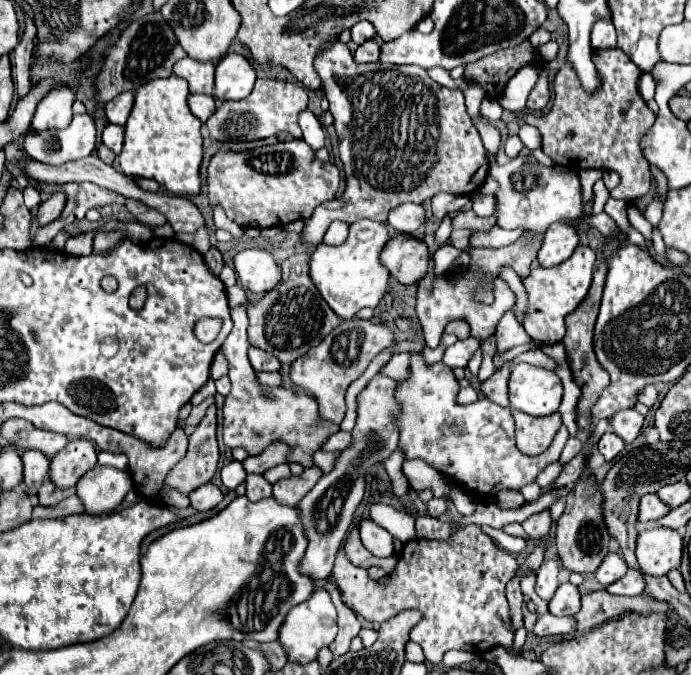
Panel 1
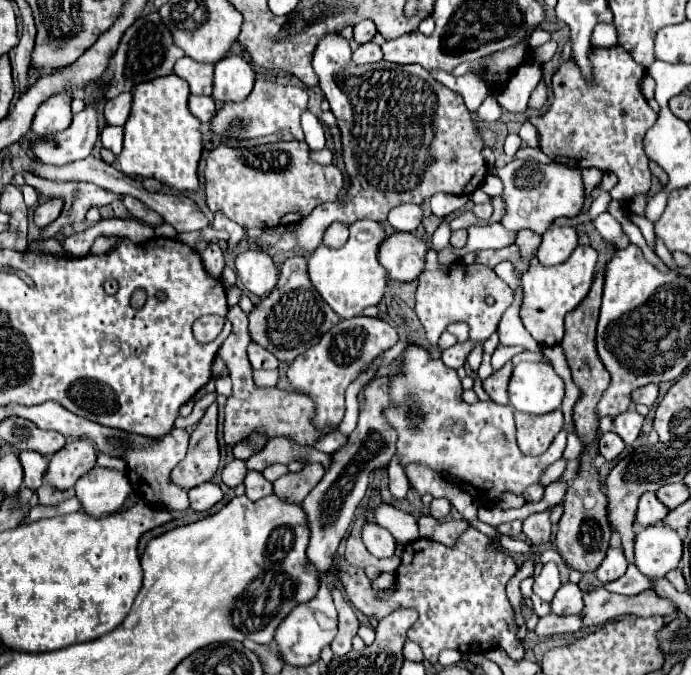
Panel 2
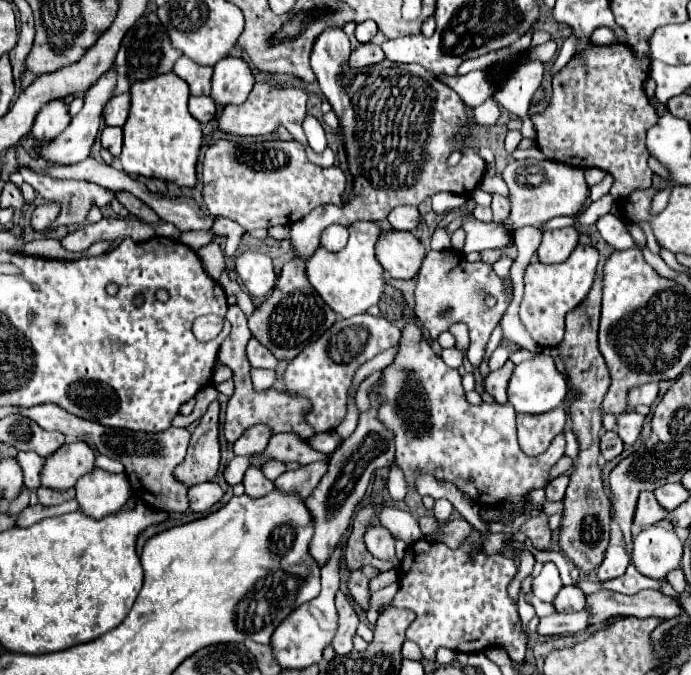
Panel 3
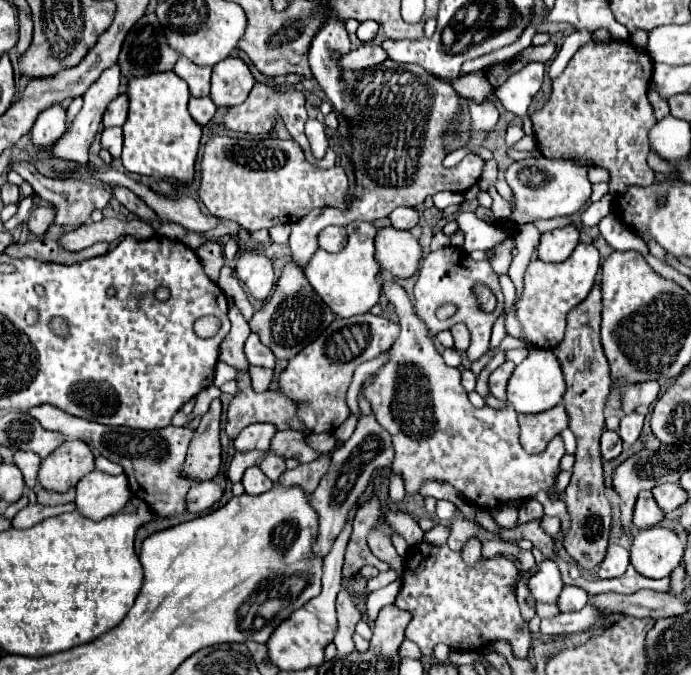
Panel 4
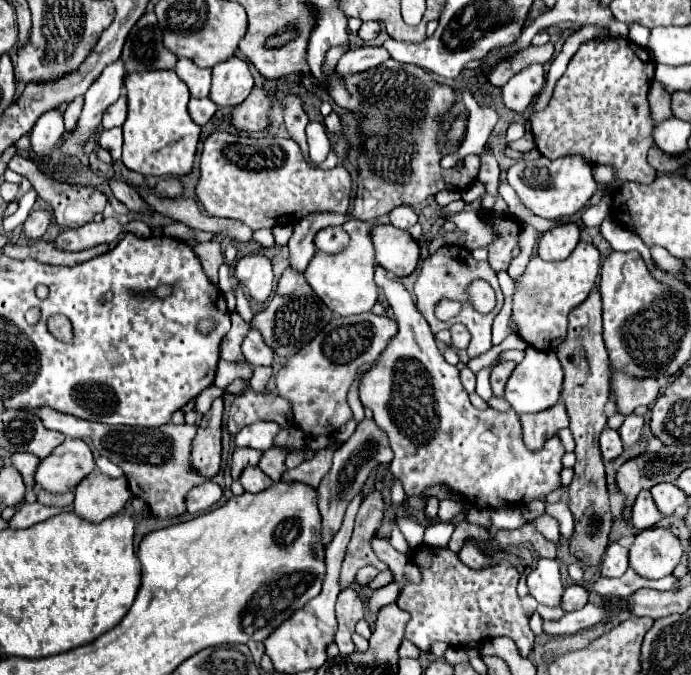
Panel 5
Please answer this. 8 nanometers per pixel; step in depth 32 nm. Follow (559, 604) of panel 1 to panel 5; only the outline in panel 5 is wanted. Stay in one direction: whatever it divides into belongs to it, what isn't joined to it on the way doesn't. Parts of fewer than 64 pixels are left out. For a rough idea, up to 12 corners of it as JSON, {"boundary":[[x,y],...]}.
{"boundary":[[572,584],[564,590],[562,608],[566,612],[586,606],[588,592]]}

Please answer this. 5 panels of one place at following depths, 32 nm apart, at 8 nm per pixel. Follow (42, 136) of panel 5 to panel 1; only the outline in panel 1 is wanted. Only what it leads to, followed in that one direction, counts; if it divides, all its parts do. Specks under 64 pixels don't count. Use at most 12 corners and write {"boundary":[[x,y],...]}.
{"boundary":[[72,88],[52,90],[32,118],[36,132],[72,122]]}

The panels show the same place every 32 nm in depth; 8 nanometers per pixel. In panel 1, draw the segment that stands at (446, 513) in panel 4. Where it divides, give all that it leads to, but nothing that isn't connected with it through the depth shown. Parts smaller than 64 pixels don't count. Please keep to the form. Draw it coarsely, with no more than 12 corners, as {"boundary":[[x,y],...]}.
{"boundary":[[432,498],[426,508],[440,518],[448,510],[446,498]]}

